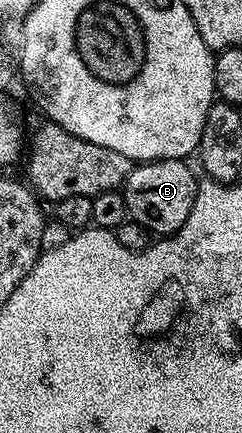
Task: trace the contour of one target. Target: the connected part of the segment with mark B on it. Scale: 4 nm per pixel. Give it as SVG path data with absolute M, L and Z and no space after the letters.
M178 158L136 165L121 187L130 221L141 224L155 236L177 233L181 224L189 220L195 194L201 188L200 183L195 183L195 174L187 165L186 161Z

